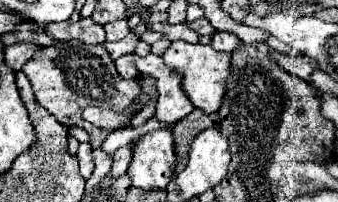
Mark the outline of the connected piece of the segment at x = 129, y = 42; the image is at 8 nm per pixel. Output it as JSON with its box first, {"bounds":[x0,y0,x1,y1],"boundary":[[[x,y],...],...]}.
{"bounds":[104,31,140,59],"boundary":[[[130,31],[130,33],[128,33],[124,39],[120,39],[120,41],[114,41],[114,43],[108,43],[108,41],[106,41],[104,47],[106,47],[106,51],[110,53],[112,59],[118,59],[118,57],[122,57],[122,55],[134,53],[138,41],[140,41],[140,37],[138,37],[134,31]]]}

